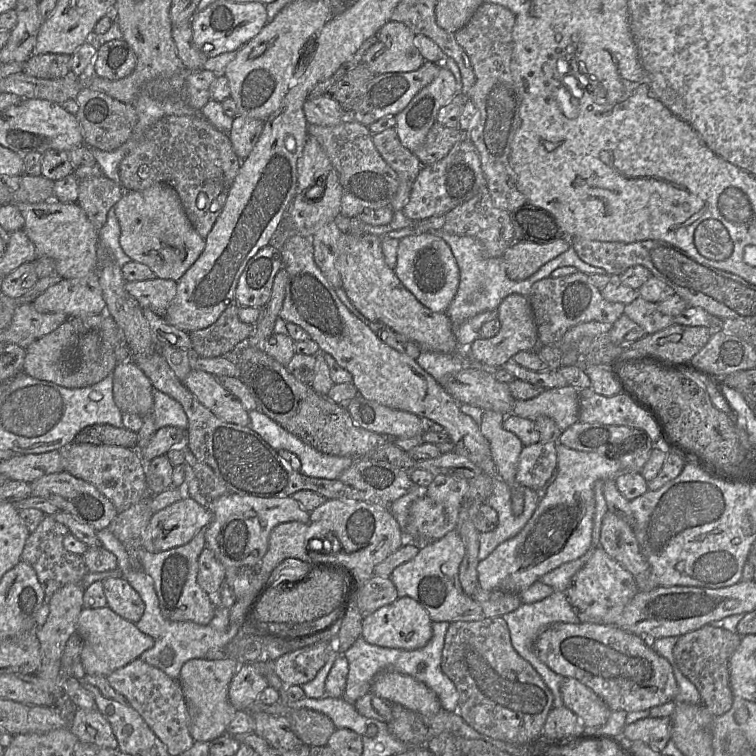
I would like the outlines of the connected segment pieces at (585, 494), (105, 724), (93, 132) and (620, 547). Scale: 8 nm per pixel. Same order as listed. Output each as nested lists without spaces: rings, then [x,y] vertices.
[[[558,443],[555,479],[539,492],[537,508],[523,529],[513,538],[499,544],[489,556],[479,561],[477,565],[479,586],[487,591],[500,590],[519,594],[544,574],[584,555],[592,545],[596,508],[594,485],[598,480],[615,479],[620,473],[622,467],[618,459],[608,458],[596,452],[577,451]]]
[[[75,708],[69,729],[79,741],[112,749],[118,747],[110,723],[96,708]]]
[[[84,86],[78,93],[76,101],[79,110],[75,116],[81,128],[84,145],[103,151],[113,151],[129,140],[138,120],[132,104]]]
[[[610,511],[602,521],[599,546],[633,575],[639,591],[658,587],[632,527]]]

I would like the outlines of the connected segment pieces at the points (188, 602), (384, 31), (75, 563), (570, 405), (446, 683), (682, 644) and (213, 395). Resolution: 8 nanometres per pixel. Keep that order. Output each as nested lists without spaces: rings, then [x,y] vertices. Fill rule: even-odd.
[[[210,523],[204,525],[185,545],[161,552],[149,552],[140,547],[138,558],[143,570],[153,579],[163,616],[172,621],[192,621],[200,625],[211,622],[215,597],[206,593],[198,583],[199,557],[206,547],[205,535]]]
[[[393,20],[380,28],[375,43],[362,58],[362,64],[376,75],[416,71],[424,62],[415,44],[415,34],[405,24]]]
[[[45,515],[38,527],[30,532],[22,554],[21,560],[25,561],[36,571],[37,578],[45,593],[45,602],[48,602],[55,591],[67,584],[82,583],[88,573],[82,555],[66,550],[63,539],[69,533],[69,529],[57,522],[52,515]]]
[[[568,384],[545,389],[532,399],[516,400],[512,412],[534,422],[538,416],[547,416],[563,431],[579,421],[579,390]]]
[[[432,622],[433,635],[430,641],[416,650],[403,650],[372,645],[363,637],[356,641],[343,653],[348,661],[348,675],[342,698],[354,703],[359,697],[371,691],[371,684],[377,674],[390,670],[409,675],[424,683],[437,695],[442,709],[449,712],[458,711],[459,693],[453,681],[441,669],[442,651],[449,622]]]
[[[705,625],[679,637],[673,648],[674,659],[680,669],[698,689],[700,703],[714,717],[727,712],[733,704],[733,693],[730,687],[729,661],[739,647],[742,636],[723,628]]]
[[[191,370],[183,384],[203,406],[220,419],[249,426],[249,412],[217,382],[215,376],[204,371]]]

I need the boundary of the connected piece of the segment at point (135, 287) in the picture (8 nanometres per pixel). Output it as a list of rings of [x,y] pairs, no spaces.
[[[155,277],[141,281],[126,281],[125,288],[143,309],[148,309],[158,316],[164,317],[176,296],[177,282]]]

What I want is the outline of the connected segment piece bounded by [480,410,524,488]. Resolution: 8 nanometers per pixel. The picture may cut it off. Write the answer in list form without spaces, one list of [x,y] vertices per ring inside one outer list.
[[[485,410],[480,422],[480,430],[489,441],[498,476],[514,488],[518,487],[515,475],[524,445],[514,433],[503,428],[502,422],[505,416],[497,411]]]

